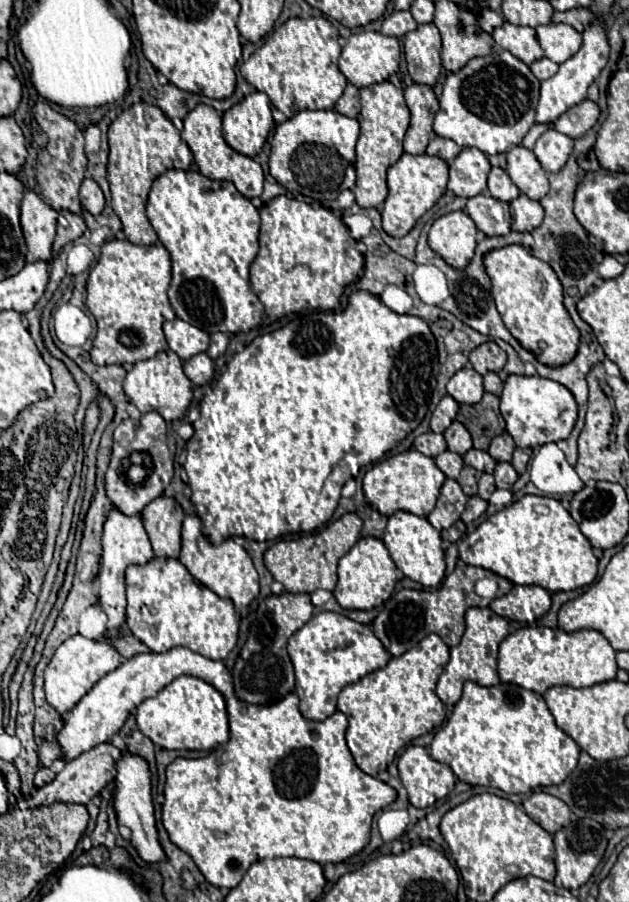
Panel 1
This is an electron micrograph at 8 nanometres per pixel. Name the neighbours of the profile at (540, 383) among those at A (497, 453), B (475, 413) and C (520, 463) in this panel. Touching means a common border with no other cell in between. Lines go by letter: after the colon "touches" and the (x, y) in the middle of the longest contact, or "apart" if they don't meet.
A: touches (511, 437)
B: touches (502, 414)
C: touches (522, 448)

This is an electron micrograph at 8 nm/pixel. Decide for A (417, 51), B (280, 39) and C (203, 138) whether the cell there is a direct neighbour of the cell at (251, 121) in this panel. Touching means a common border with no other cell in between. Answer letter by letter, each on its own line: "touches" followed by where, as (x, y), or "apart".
A: apart
B: touches (266, 95)
C: touches (229, 145)

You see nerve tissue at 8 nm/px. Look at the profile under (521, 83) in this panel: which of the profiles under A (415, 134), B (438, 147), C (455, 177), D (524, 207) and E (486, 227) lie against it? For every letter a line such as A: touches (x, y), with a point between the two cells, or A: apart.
A: touches (434, 116)
B: touches (450, 139)
C: touches (478, 149)
D: apart
E: apart

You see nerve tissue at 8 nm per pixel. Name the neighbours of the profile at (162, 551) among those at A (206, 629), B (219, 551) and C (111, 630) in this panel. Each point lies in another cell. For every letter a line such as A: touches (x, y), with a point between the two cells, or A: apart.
A: touches (165, 557)
B: touches (181, 536)
C: touches (147, 534)

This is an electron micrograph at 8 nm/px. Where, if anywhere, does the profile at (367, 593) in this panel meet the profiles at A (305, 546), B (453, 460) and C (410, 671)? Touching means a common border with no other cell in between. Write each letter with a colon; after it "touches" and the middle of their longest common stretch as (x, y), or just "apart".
A: touches (338, 562)
B: apart
C: apart

